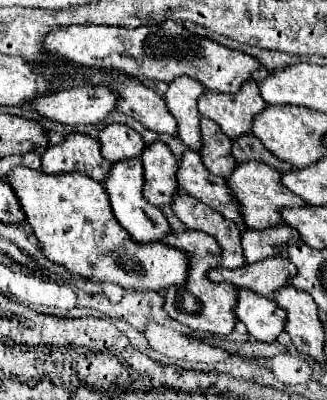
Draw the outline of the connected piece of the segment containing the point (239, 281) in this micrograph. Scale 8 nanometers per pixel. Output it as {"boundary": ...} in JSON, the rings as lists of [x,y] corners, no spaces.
{"boundary":[[[284,255],[268,257],[250,265],[244,265],[240,269],[224,269],[216,267],[206,273],[210,281],[226,281],[234,287],[246,287],[262,297],[272,297],[274,291],[288,283],[288,279],[294,275],[296,267],[286,259]]]}

